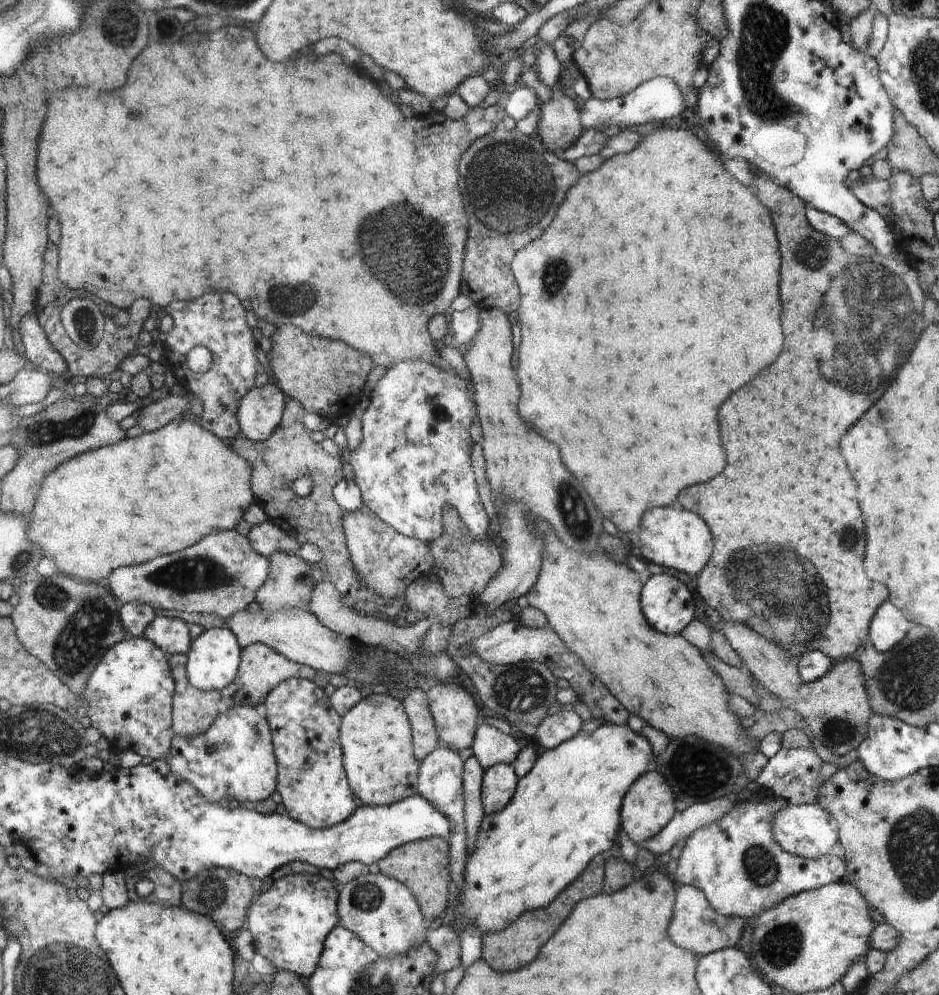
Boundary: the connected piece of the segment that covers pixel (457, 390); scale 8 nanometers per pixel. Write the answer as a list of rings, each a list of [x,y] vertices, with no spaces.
[[[411,359],[408,361],[397,361],[394,365],[386,370],[386,374],[378,380],[378,384],[370,394],[370,404],[366,408],[366,412],[362,414],[362,434],[364,439],[362,443],[353,452],[347,452],[346,458],[352,470],[352,480],[360,488],[363,505],[373,514],[376,514],[380,520],[384,521],[386,525],[397,530],[398,533],[406,537],[424,541],[425,543],[432,543],[434,540],[441,539],[445,534],[444,530],[444,509],[446,507],[454,507],[459,515],[459,518],[466,524],[470,535],[475,539],[484,537],[486,528],[488,528],[488,516],[478,500],[478,492],[476,492],[476,484],[474,484],[474,476],[472,468],[470,468],[470,426],[476,420],[476,396],[473,382],[467,381],[462,376],[458,376],[454,372],[454,368],[447,362],[435,365],[434,363],[426,363],[425,361],[418,361]]]

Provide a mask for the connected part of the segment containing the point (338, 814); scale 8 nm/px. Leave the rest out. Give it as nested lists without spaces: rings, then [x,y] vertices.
[[[291,677],[285,682],[279,683],[277,687],[269,693],[269,697],[265,699],[265,703],[262,703],[262,706],[266,708],[265,720],[272,733],[273,750],[274,754],[276,754],[276,760],[278,760],[278,794],[282,797],[281,804],[284,805],[287,816],[312,829],[326,829],[345,823],[355,812],[354,808],[356,808],[356,804],[354,804],[354,796],[352,796],[352,792],[350,792],[350,788],[348,788],[349,782],[346,782],[345,768],[342,768],[342,754],[344,750],[340,750],[339,742],[340,714],[334,710],[332,702],[326,697],[322,688],[314,684],[313,681]]]

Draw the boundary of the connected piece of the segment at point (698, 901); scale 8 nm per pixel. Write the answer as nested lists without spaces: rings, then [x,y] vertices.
[[[679,885],[676,911],[669,923],[669,940],[681,950],[702,957],[715,951],[730,948],[730,946],[736,946],[744,924],[746,924],[744,918],[723,916],[714,910],[700,889],[691,885]]]

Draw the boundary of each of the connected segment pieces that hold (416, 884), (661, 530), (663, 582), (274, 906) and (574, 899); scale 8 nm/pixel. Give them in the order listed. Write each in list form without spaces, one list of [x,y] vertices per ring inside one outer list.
[[[434,837],[394,848],[385,859],[378,862],[382,875],[393,877],[412,890],[425,920],[430,923],[449,914],[446,902],[449,902],[448,892],[453,891],[450,889],[451,854],[448,852],[451,852],[448,850],[448,844],[443,839]]]
[[[678,505],[657,507],[643,516],[640,551],[648,562],[680,570],[689,575],[701,575],[713,557],[713,537],[706,522],[698,513],[682,509]]]
[[[654,574],[646,580],[641,606],[650,626],[666,635],[680,634],[696,610],[688,588],[668,574]]]
[[[294,874],[277,879],[270,886],[270,890],[258,894],[249,911],[246,929],[252,936],[255,953],[272,962],[278,971],[289,971],[294,975],[309,978],[317,969],[318,960],[321,959],[324,951],[325,940],[338,924],[338,914],[336,914],[338,898],[334,886],[320,875]]]
[[[598,856],[598,860],[594,860],[594,864],[590,864],[590,872],[582,875],[582,880],[578,880],[578,884],[570,884],[570,888],[566,888],[566,892],[562,892],[562,896],[558,896],[558,900],[553,901],[554,904],[550,904],[549,907],[545,908],[525,911],[502,931],[482,933],[481,952],[483,960],[497,971],[516,971],[522,966],[528,966],[530,962],[534,962],[534,958],[538,957],[541,947],[565,922],[565,919],[572,913],[573,907],[580,900],[590,897],[590,880],[592,880],[592,897],[594,897],[594,894],[600,894],[602,882],[605,882],[604,856]]]

